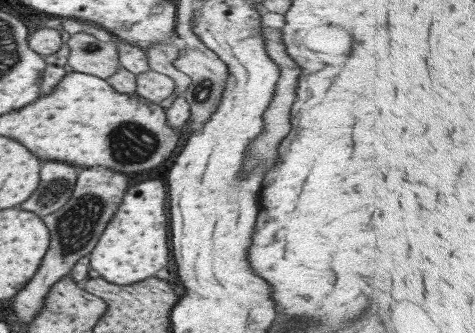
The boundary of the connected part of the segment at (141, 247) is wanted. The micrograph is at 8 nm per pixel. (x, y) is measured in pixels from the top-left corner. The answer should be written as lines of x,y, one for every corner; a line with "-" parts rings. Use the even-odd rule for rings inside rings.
147,180
128,188
113,220
91,252
91,268
107,282
125,286
155,276
169,262
167,244
167,191
161,180

